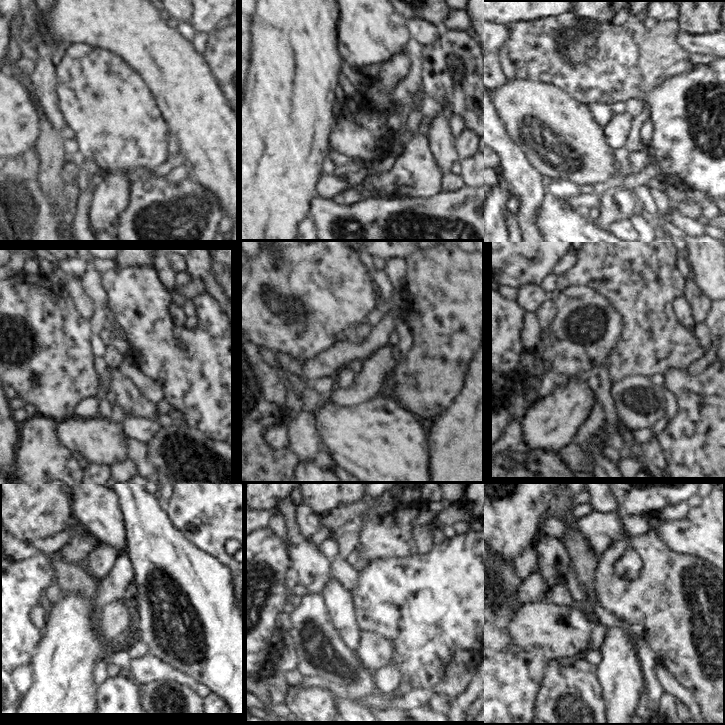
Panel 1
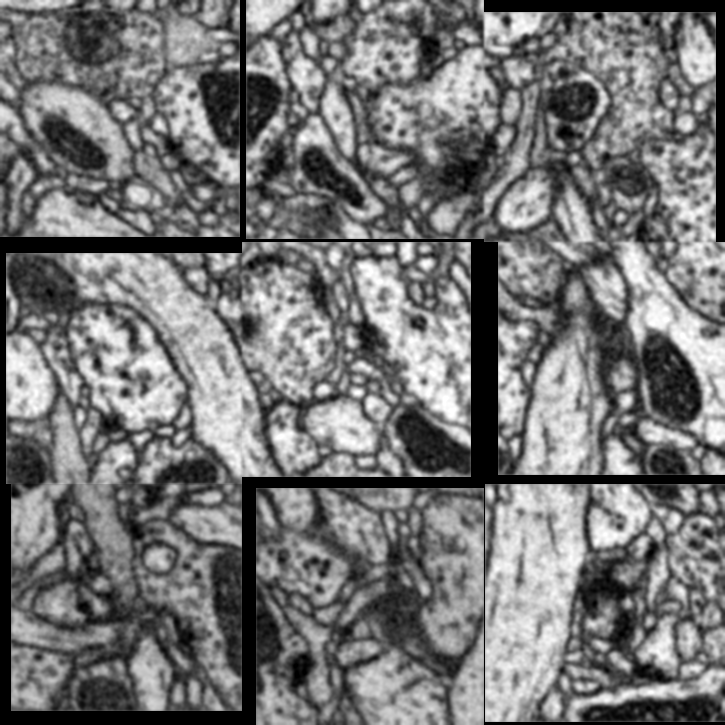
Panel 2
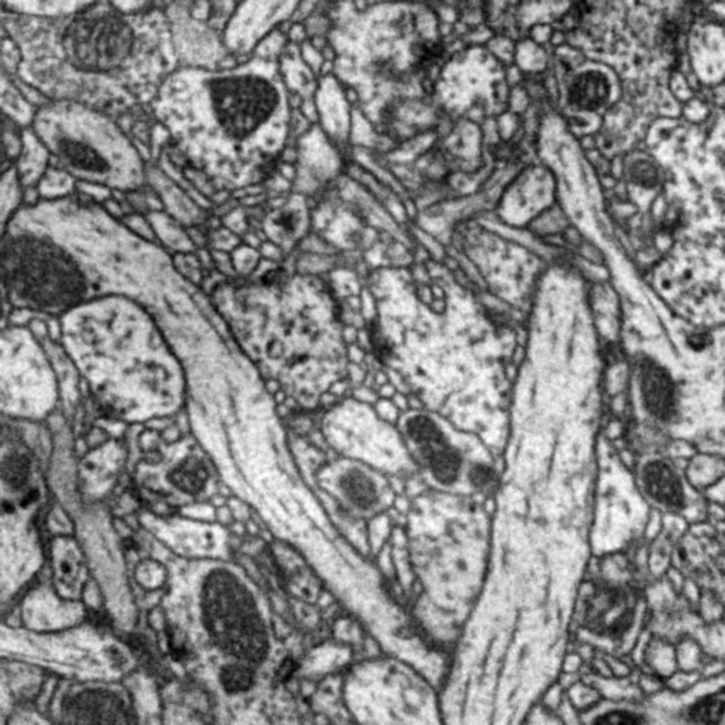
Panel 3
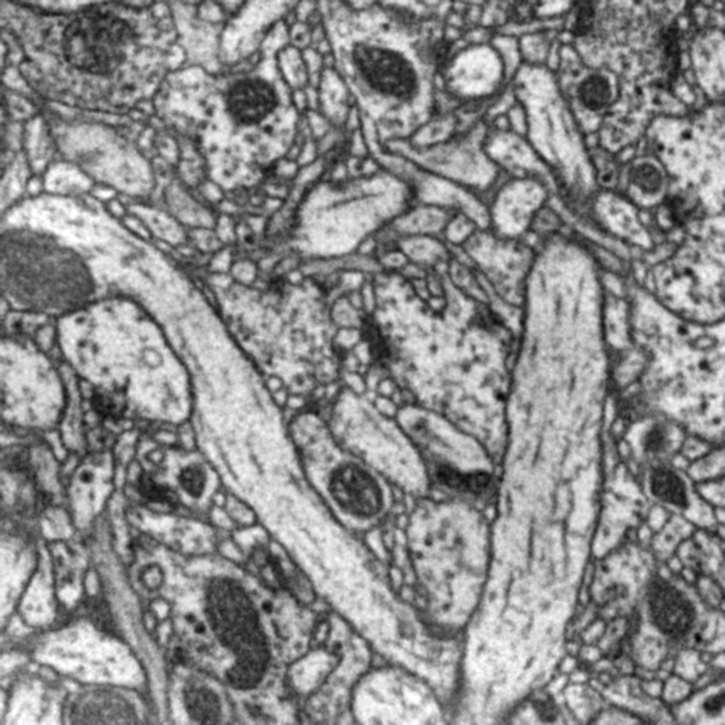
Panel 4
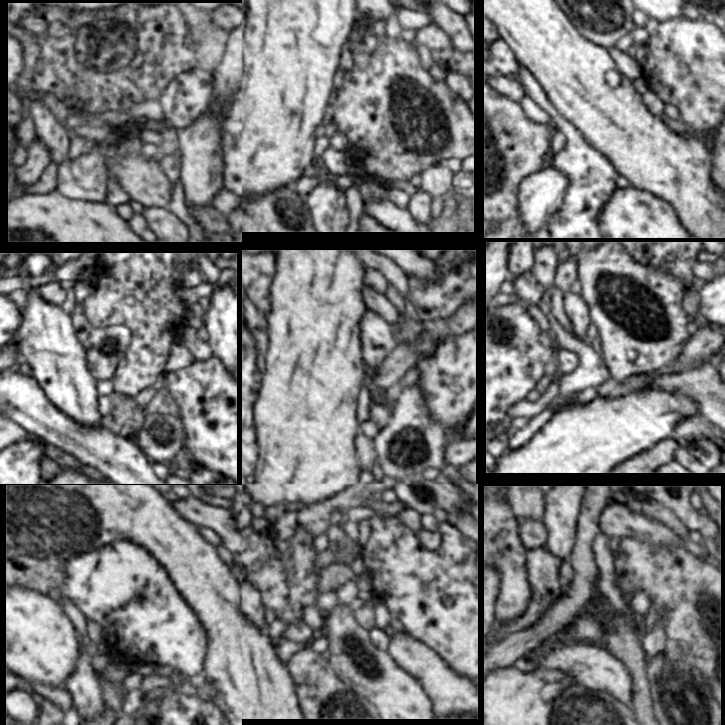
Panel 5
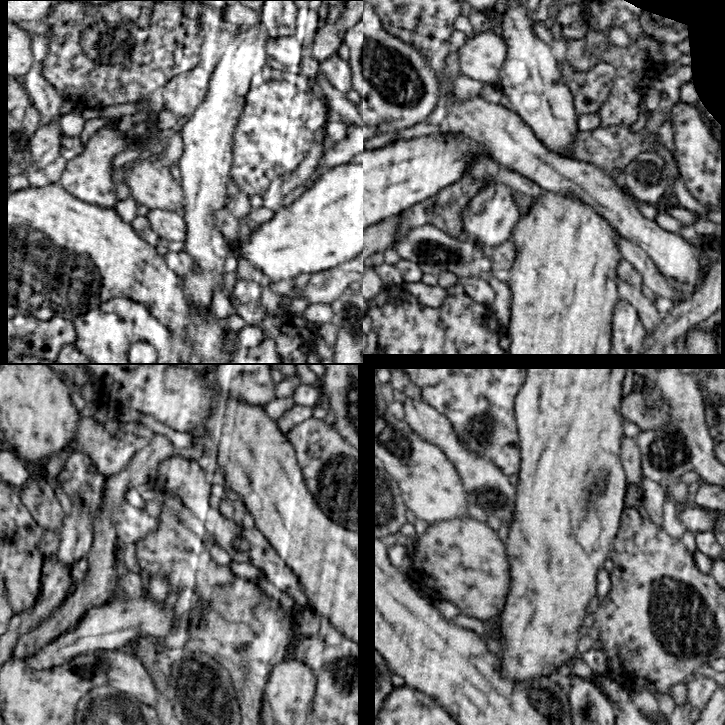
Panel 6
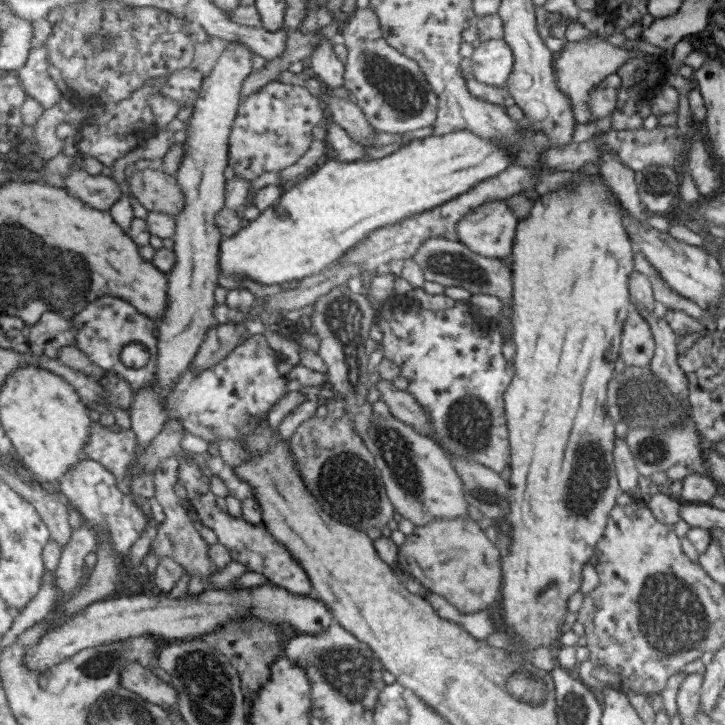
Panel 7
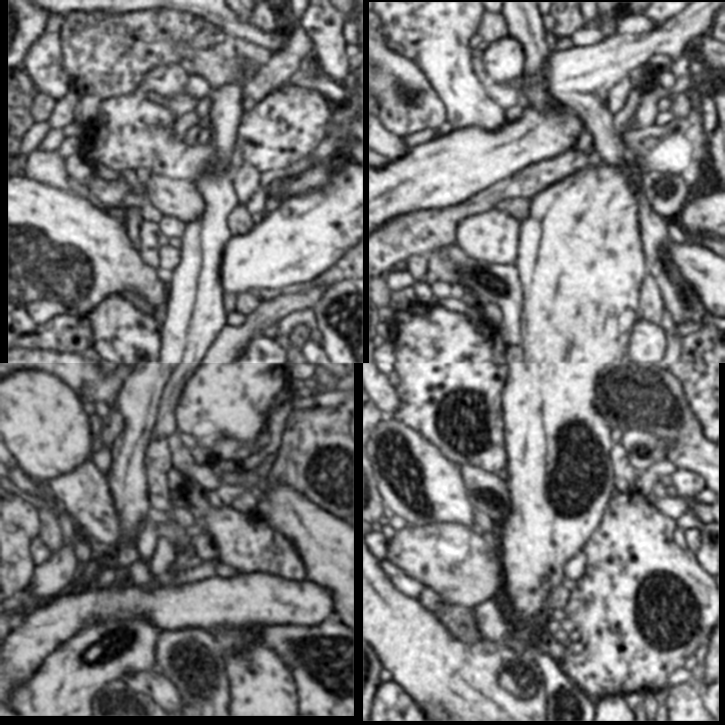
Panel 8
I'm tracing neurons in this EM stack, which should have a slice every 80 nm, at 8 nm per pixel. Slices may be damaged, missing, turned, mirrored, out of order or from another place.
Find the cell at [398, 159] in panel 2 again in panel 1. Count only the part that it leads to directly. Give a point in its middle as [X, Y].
[375, 651]

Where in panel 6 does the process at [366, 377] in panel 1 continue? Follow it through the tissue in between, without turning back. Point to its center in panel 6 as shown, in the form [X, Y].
[288, 698]

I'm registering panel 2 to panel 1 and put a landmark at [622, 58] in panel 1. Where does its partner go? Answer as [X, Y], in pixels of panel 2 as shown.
[138, 51]

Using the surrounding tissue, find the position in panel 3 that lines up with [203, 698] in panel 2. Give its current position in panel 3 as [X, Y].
[192, 712]

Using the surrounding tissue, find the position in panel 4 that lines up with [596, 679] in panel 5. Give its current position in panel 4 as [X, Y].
[117, 677]

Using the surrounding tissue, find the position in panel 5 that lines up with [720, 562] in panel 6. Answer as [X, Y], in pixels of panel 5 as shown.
[456, 63]

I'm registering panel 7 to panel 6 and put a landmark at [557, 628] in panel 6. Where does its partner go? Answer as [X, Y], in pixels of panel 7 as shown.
[545, 622]

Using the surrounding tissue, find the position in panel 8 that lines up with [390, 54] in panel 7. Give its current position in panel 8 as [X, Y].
[396, 56]

